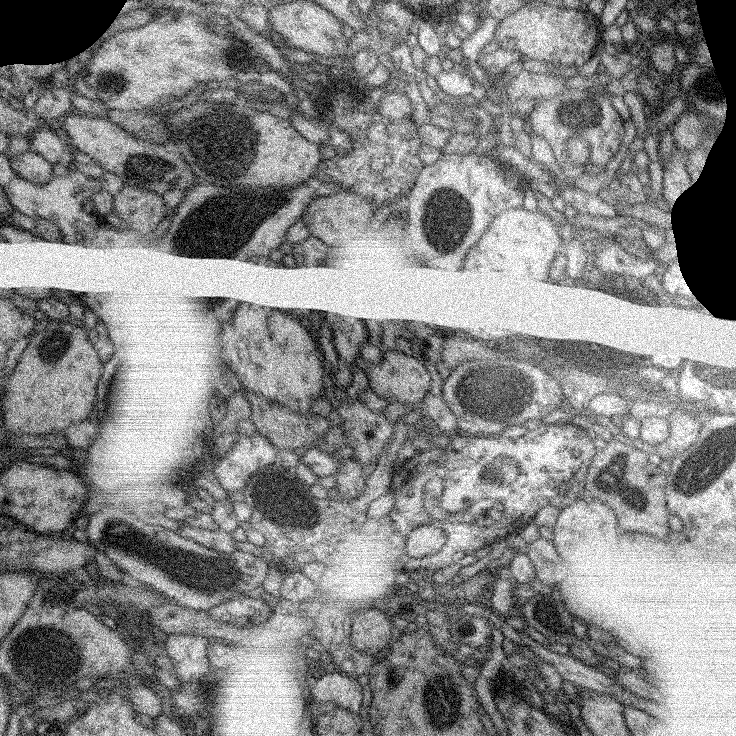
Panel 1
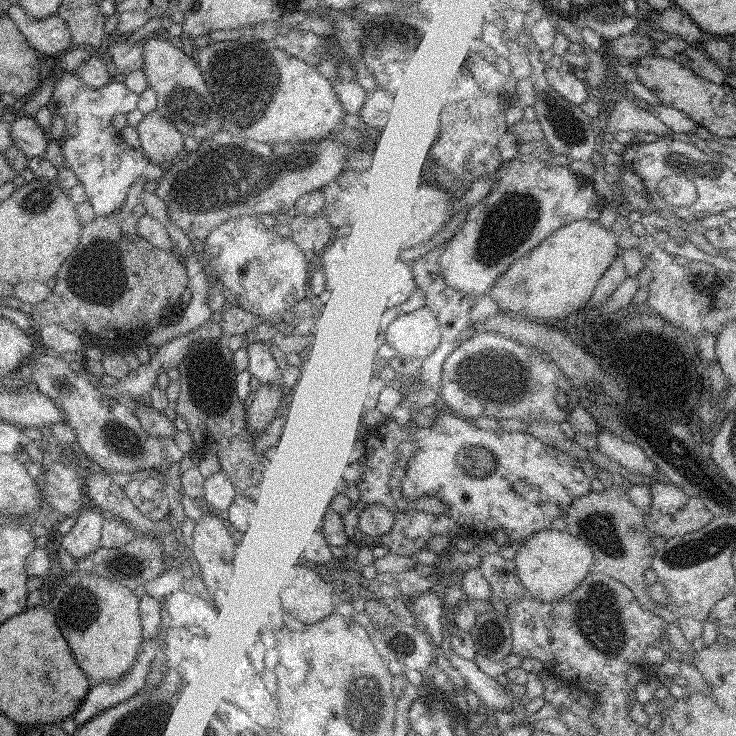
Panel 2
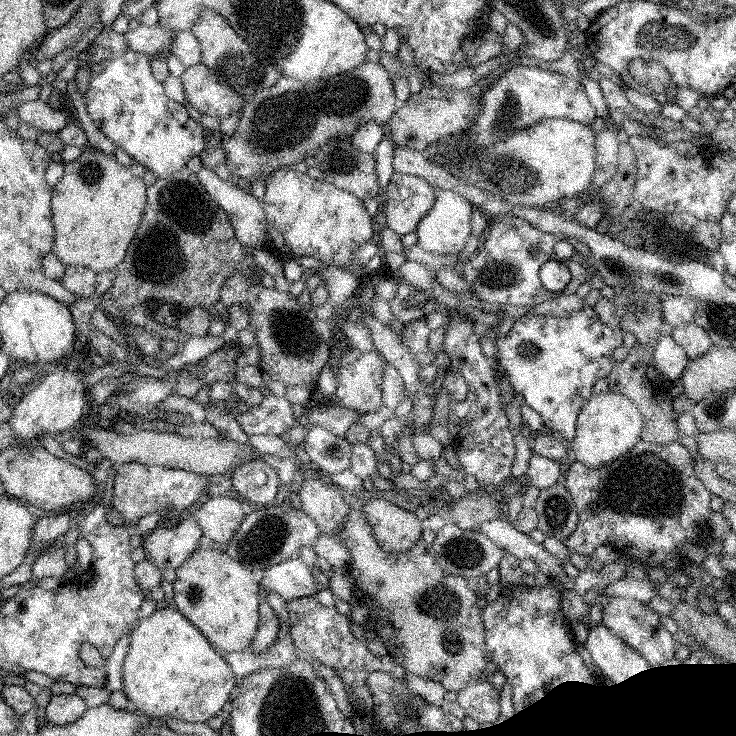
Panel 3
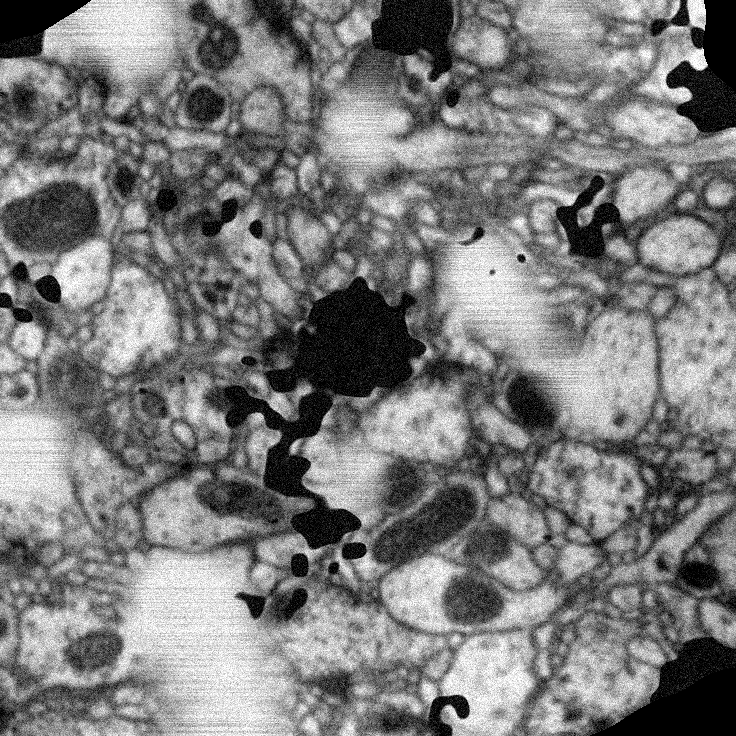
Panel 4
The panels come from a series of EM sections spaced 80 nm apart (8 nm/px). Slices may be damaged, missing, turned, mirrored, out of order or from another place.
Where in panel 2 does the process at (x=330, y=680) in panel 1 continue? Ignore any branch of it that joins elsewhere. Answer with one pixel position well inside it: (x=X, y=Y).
(x=183, y=608)

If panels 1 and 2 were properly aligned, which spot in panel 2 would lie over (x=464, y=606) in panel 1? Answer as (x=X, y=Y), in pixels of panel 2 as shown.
(x=408, y=616)

